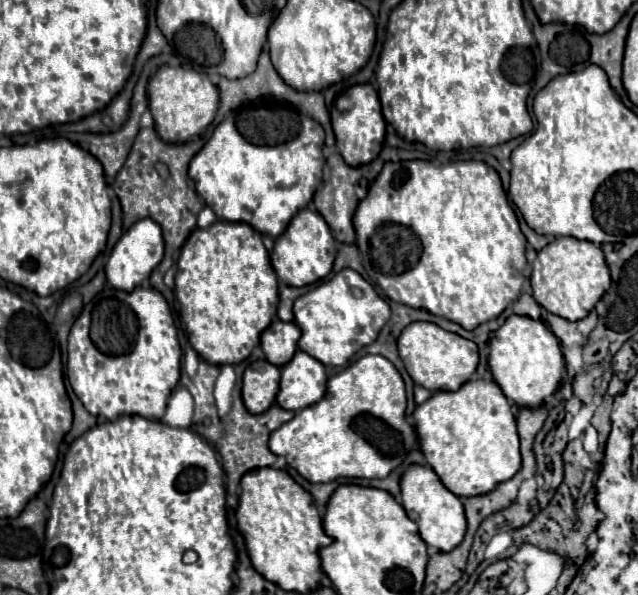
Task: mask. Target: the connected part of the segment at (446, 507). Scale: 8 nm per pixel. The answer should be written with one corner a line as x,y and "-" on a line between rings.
411,466
405,476
401,478
401,496
403,496
403,508
407,516
417,522
419,534
425,540
427,546
437,548
439,552
451,552
457,548
465,536
467,520
463,512
461,500
449,492
439,476
433,472
433,468
427,466

